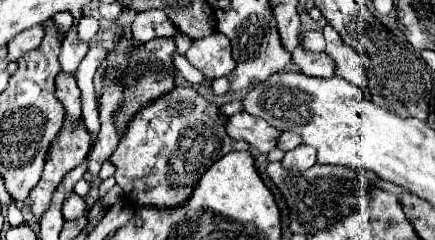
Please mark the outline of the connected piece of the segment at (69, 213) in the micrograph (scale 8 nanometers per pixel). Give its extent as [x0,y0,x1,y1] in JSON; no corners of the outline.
[63,195,89,221]

